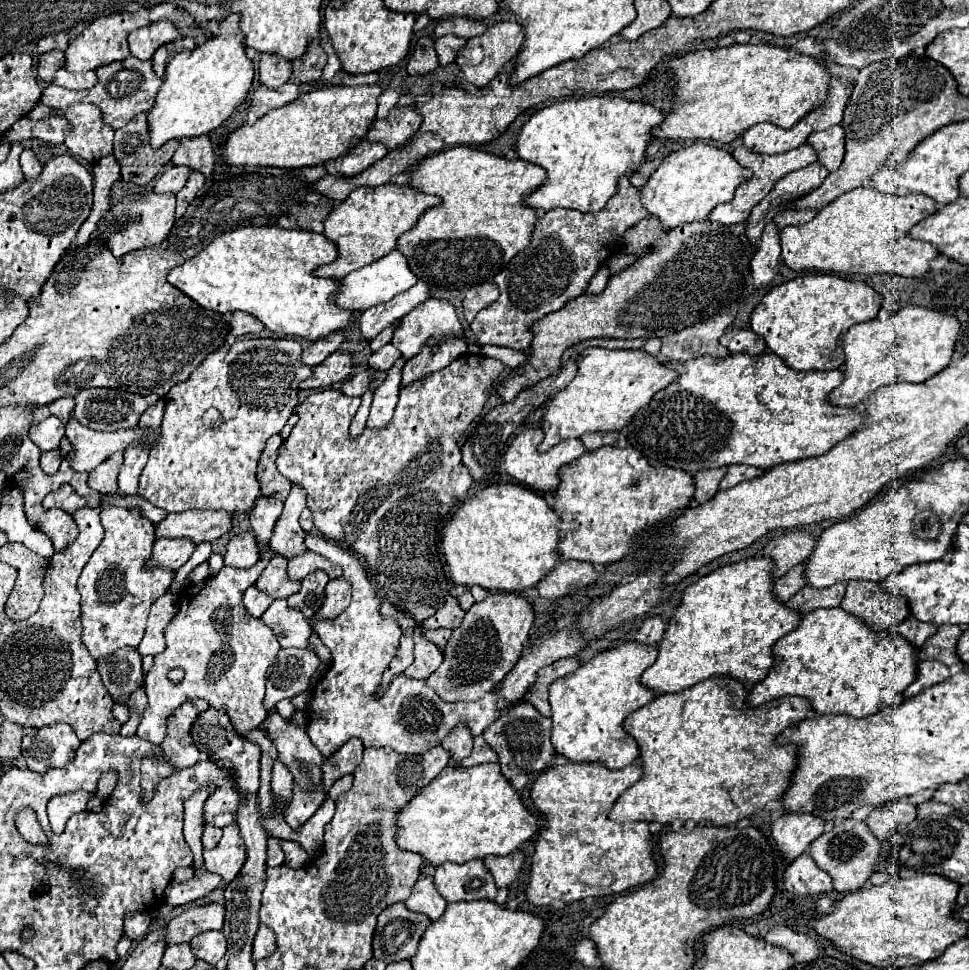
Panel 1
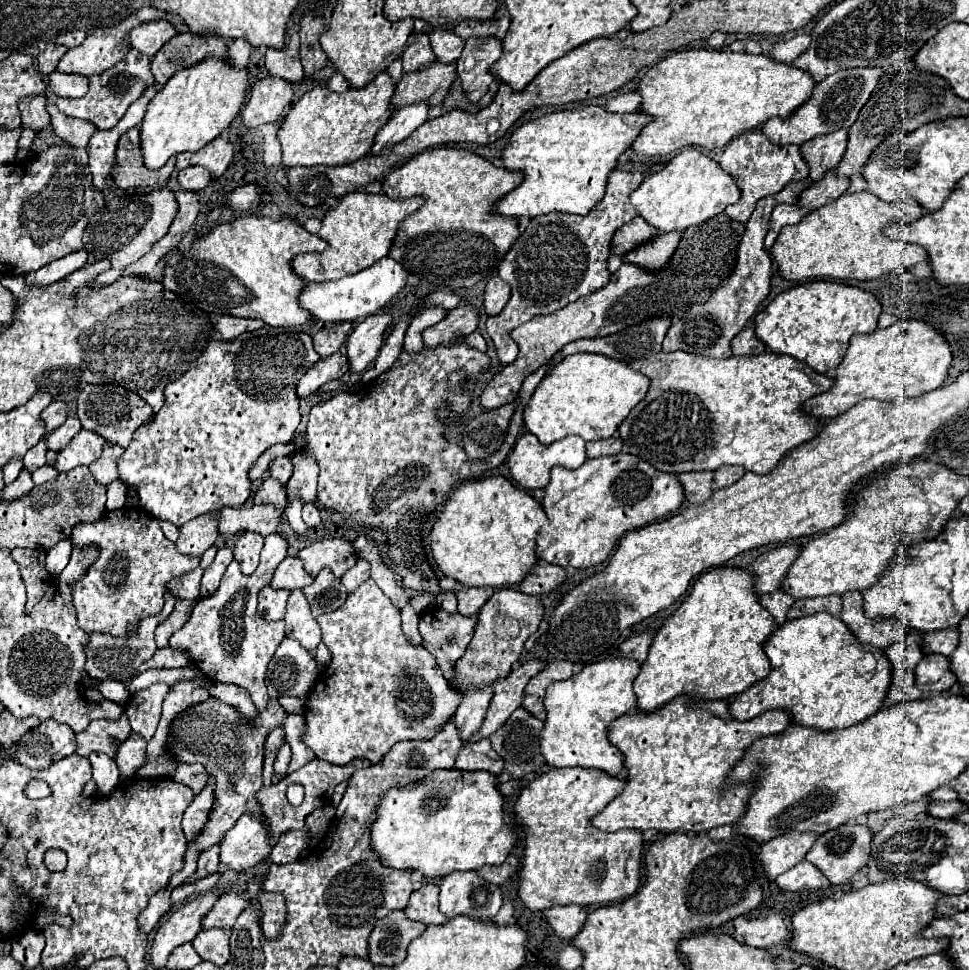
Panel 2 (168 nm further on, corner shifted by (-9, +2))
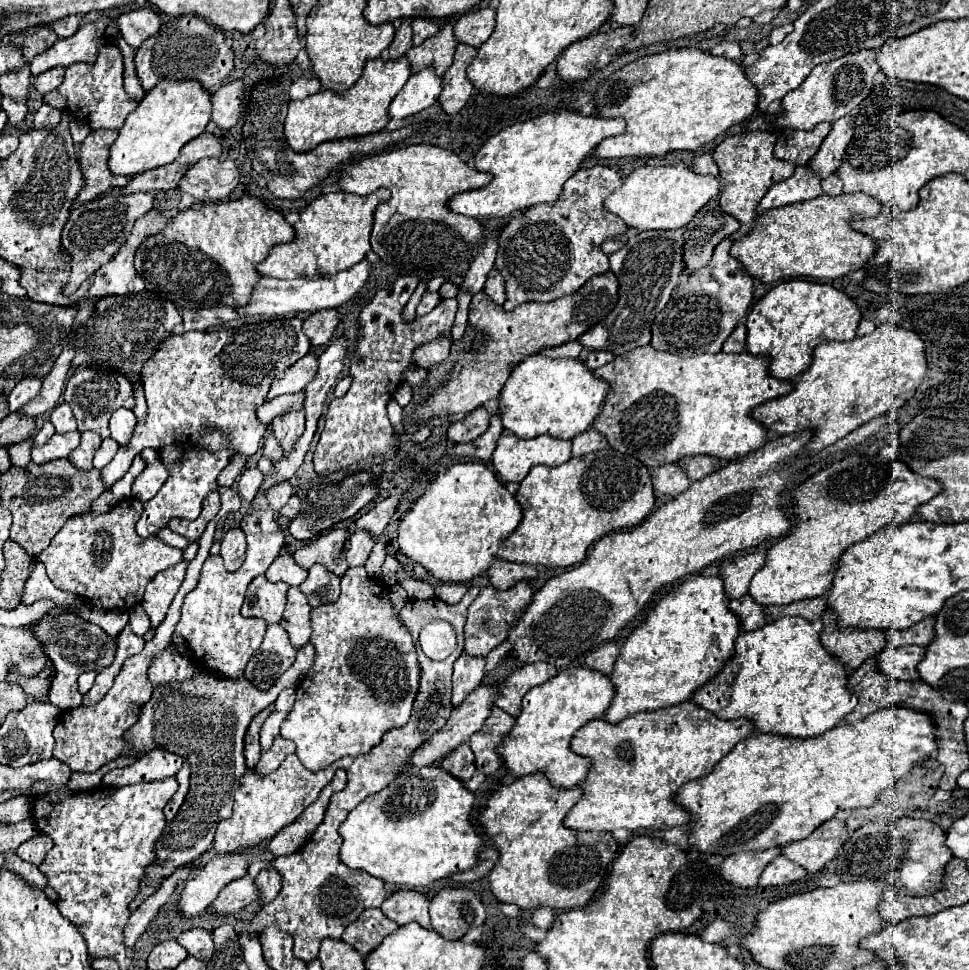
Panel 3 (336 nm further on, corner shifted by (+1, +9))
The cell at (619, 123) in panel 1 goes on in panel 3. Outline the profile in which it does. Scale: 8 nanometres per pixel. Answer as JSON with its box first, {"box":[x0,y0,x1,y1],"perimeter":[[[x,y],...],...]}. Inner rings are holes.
{"box":[450,110,626,216],"perimeter":[[[554,110],[526,122],[516,122],[496,136],[488,138],[476,152],[478,170],[492,172],[494,180],[478,190],[456,194],[450,200],[450,210],[464,216],[510,216],[536,204],[556,204],[564,182],[580,168],[582,160],[608,138],[622,134],[626,122],[622,118],[582,116],[572,110]]]}

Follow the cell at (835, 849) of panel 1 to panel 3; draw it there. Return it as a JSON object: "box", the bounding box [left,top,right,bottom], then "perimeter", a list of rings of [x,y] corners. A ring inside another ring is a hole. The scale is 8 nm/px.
{"box":[782,818,848,874],"perimeter":[[[830,818],[822,826],[818,826],[808,838],[784,846],[782,854],[788,860],[806,868],[810,874],[816,874],[828,862],[836,860],[838,850],[844,846],[846,840],[848,840],[846,824],[838,818]]]}

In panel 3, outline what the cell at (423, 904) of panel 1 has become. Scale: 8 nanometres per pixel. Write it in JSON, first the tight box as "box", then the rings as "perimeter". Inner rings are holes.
{"box":[382,890,430,928],"perimeter":[[[398,890],[382,906],[382,912],[396,924],[404,926],[408,922],[418,922],[424,928],[430,928],[428,898],[416,890]]]}

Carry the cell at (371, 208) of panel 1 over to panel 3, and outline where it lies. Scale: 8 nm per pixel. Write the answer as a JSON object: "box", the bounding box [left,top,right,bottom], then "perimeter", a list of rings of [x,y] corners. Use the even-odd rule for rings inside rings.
{"box":[258,188,390,278],"perimeter":[[[380,188],[368,196],[350,192],[330,192],[318,196],[300,214],[300,222],[294,224],[296,240],[274,246],[268,258],[258,264],[258,272],[272,278],[300,278],[314,274],[336,274],[354,266],[370,252],[374,210],[378,204],[388,202],[388,198],[390,192],[386,188]]]}

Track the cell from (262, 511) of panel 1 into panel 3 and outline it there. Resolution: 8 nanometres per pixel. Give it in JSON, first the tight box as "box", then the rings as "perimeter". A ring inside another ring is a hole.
{"box":[238,468,264,502],"perimeter":[[[246,468],[238,480],[238,494],[246,500],[246,502],[252,502],[254,496],[258,494],[260,486],[264,482],[264,476],[258,468]]]}

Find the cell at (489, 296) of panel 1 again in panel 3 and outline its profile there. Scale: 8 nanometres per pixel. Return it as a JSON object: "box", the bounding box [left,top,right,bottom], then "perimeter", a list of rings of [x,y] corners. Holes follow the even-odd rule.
{"box":[484,274,506,304],"perimeter":[[[490,274],[486,278],[486,284],[484,284],[484,294],[496,302],[496,304],[504,304],[506,300],[506,294],[504,294],[504,278],[500,274]]]}

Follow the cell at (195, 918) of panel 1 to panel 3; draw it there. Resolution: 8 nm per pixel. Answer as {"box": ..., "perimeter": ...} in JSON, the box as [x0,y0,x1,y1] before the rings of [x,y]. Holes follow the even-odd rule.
{"box":[210,876,258,914],"perimeter":[[[244,876],[244,878],[238,878],[238,880],[232,880],[230,884],[226,884],[218,898],[210,904],[210,908],[216,912],[216,914],[236,914],[240,912],[242,908],[246,908],[250,902],[258,900],[258,892],[254,888],[254,878],[252,876]]]}

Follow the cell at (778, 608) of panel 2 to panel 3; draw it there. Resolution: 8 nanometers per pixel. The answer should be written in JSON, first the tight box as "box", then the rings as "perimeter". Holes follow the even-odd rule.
{"box":[730,594,766,630],"perimeter":[[[744,594],[742,598],[730,600],[730,608],[732,612],[736,612],[742,620],[742,630],[754,630],[764,626],[766,618],[764,618],[764,606],[760,602],[756,602],[750,594]]]}

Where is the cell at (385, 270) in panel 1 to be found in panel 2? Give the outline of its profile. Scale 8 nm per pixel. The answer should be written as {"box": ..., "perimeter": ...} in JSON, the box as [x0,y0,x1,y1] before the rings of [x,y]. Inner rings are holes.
{"box":[298,257,408,321],"perimeter":[[[382,257],[382,261],[376,261],[372,267],[366,267],[354,275],[346,275],[324,283],[308,283],[298,295],[298,303],[318,321],[358,321],[382,309],[406,285],[406,279],[408,273],[400,263],[396,263],[390,257]]]}

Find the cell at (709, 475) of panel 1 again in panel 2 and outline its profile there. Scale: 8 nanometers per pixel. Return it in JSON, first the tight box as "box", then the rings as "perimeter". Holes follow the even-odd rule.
{"box":[678,471,712,503],"perimeter":[[[690,471],[678,475],[680,485],[684,487],[684,497],[690,503],[704,503],[712,493],[712,473],[710,471]]]}

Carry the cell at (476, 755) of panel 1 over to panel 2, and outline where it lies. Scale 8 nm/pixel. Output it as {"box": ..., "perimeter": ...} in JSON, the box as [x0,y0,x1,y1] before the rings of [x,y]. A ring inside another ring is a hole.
{"box":[454,739,502,775],"perimeter":[[[482,739],[482,741],[474,743],[474,745],[462,747],[462,751],[456,757],[454,767],[462,769],[462,771],[488,771],[492,775],[500,775],[502,759],[492,749],[490,741]]]}

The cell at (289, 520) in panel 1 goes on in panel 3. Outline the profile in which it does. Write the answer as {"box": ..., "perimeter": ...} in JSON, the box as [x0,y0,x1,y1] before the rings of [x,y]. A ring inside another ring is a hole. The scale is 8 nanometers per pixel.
{"box":[272,410,304,456],"perimeter":[[[304,410],[276,416],[276,420],[272,420],[272,428],[276,440],[284,448],[284,456],[288,456],[294,450],[298,438],[304,434]]]}

